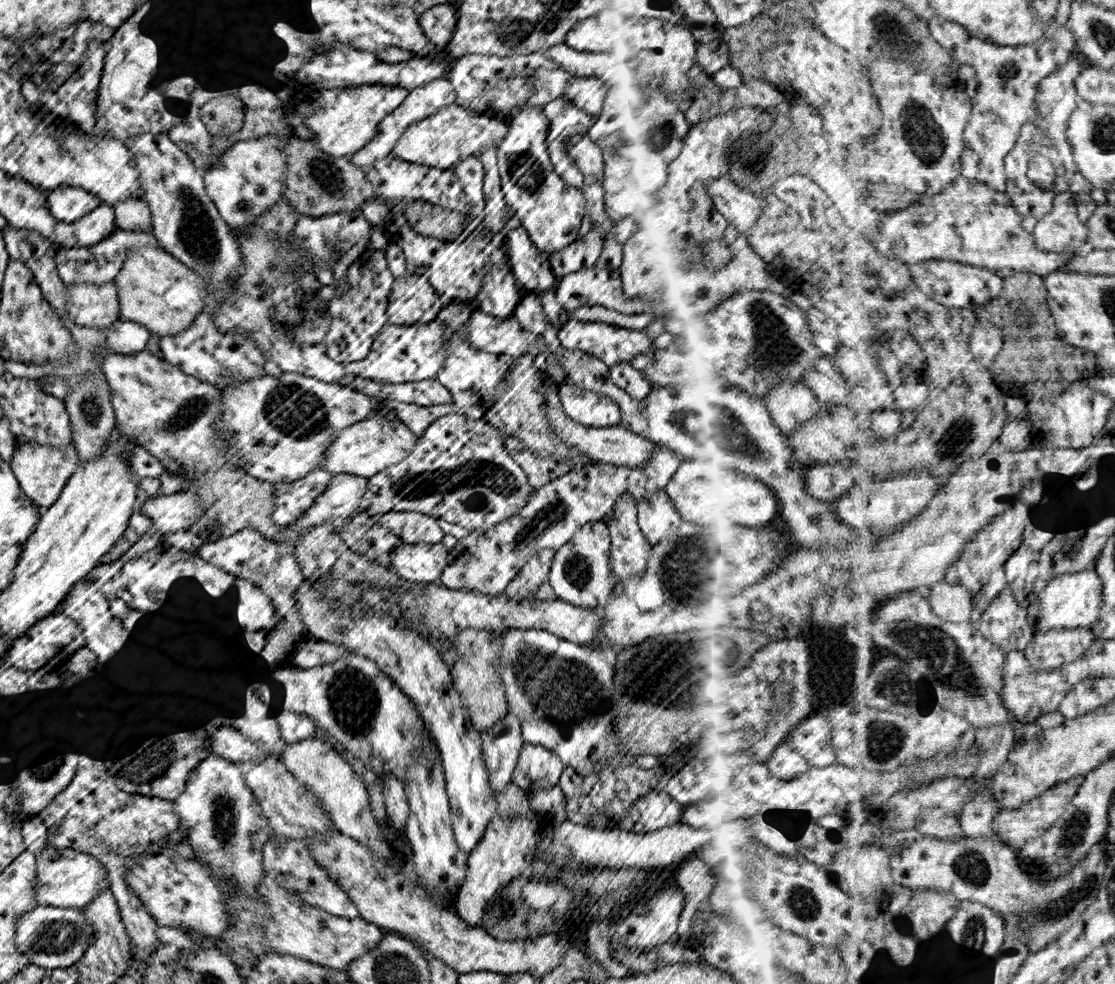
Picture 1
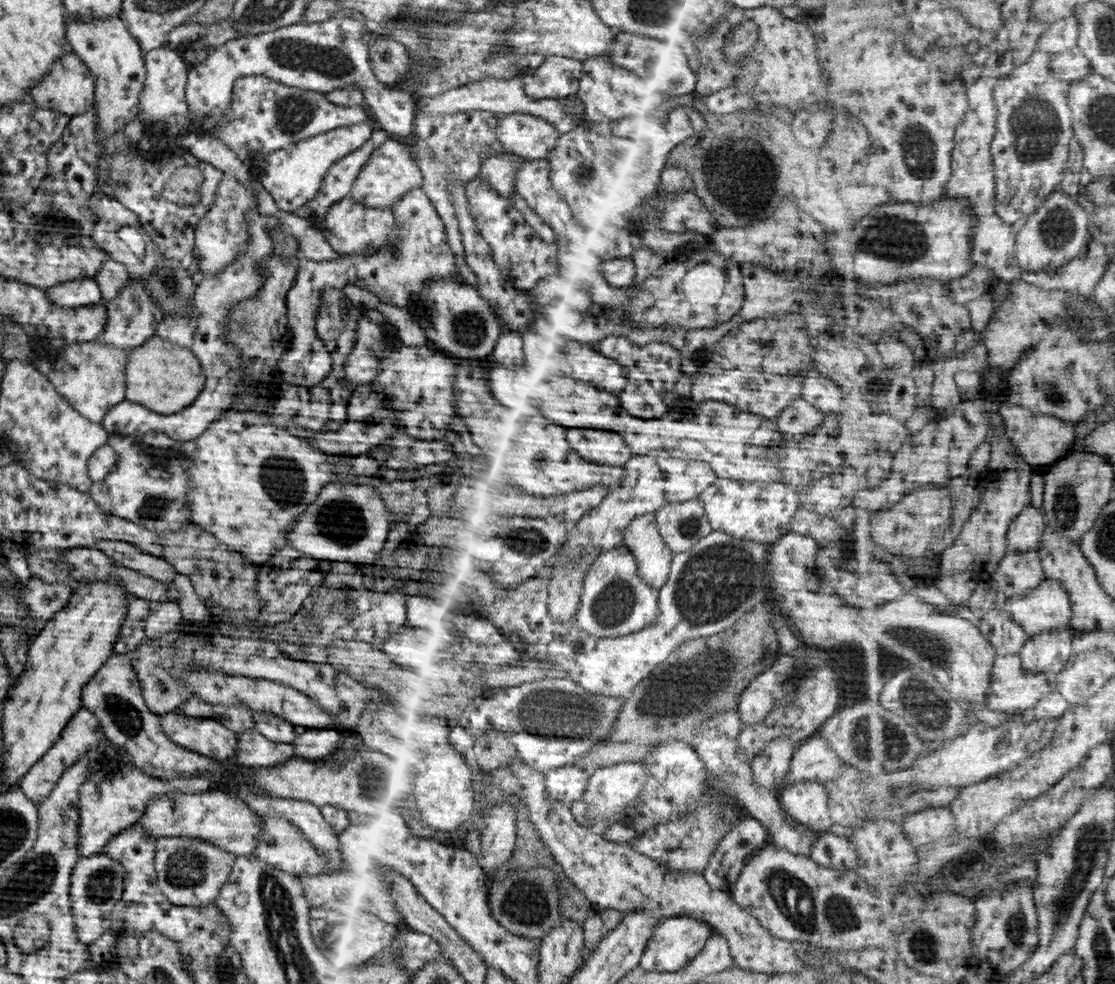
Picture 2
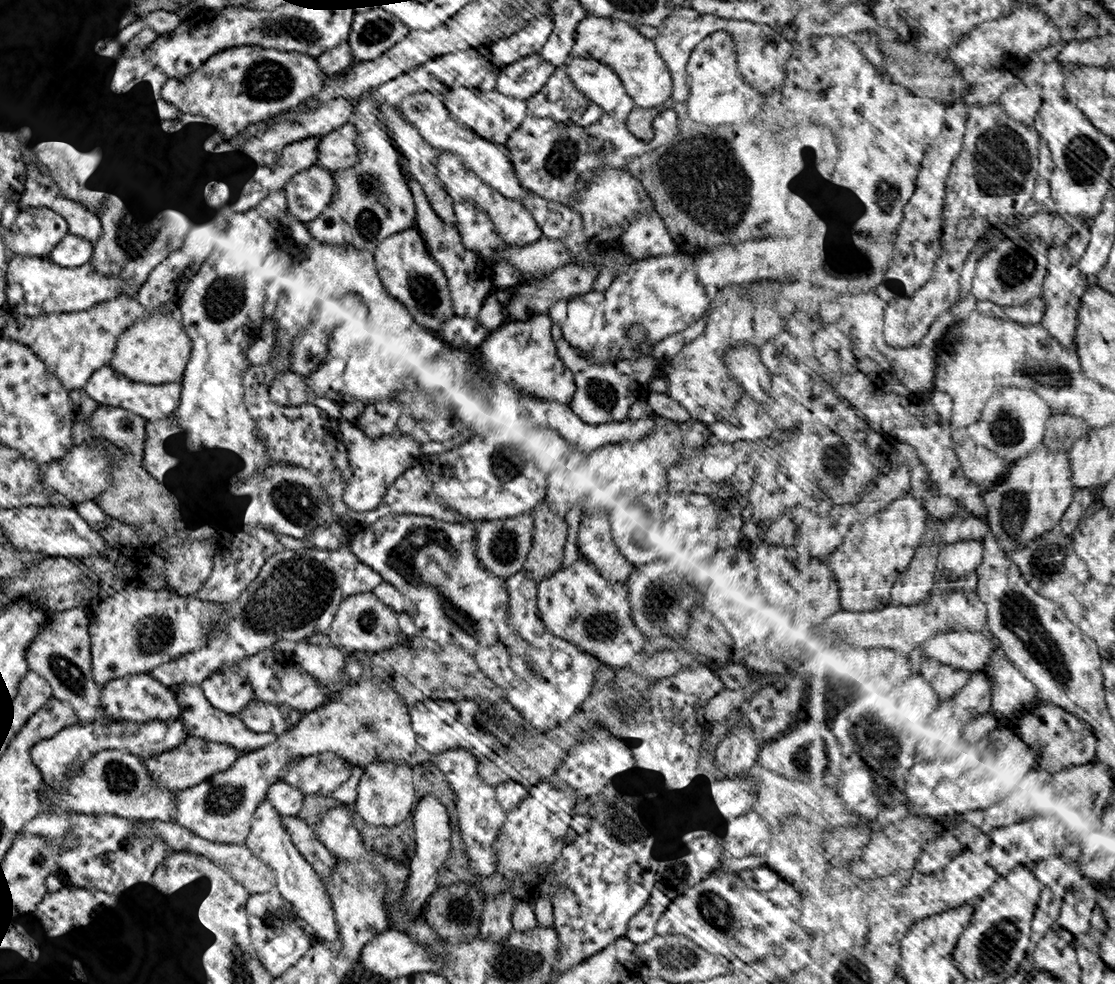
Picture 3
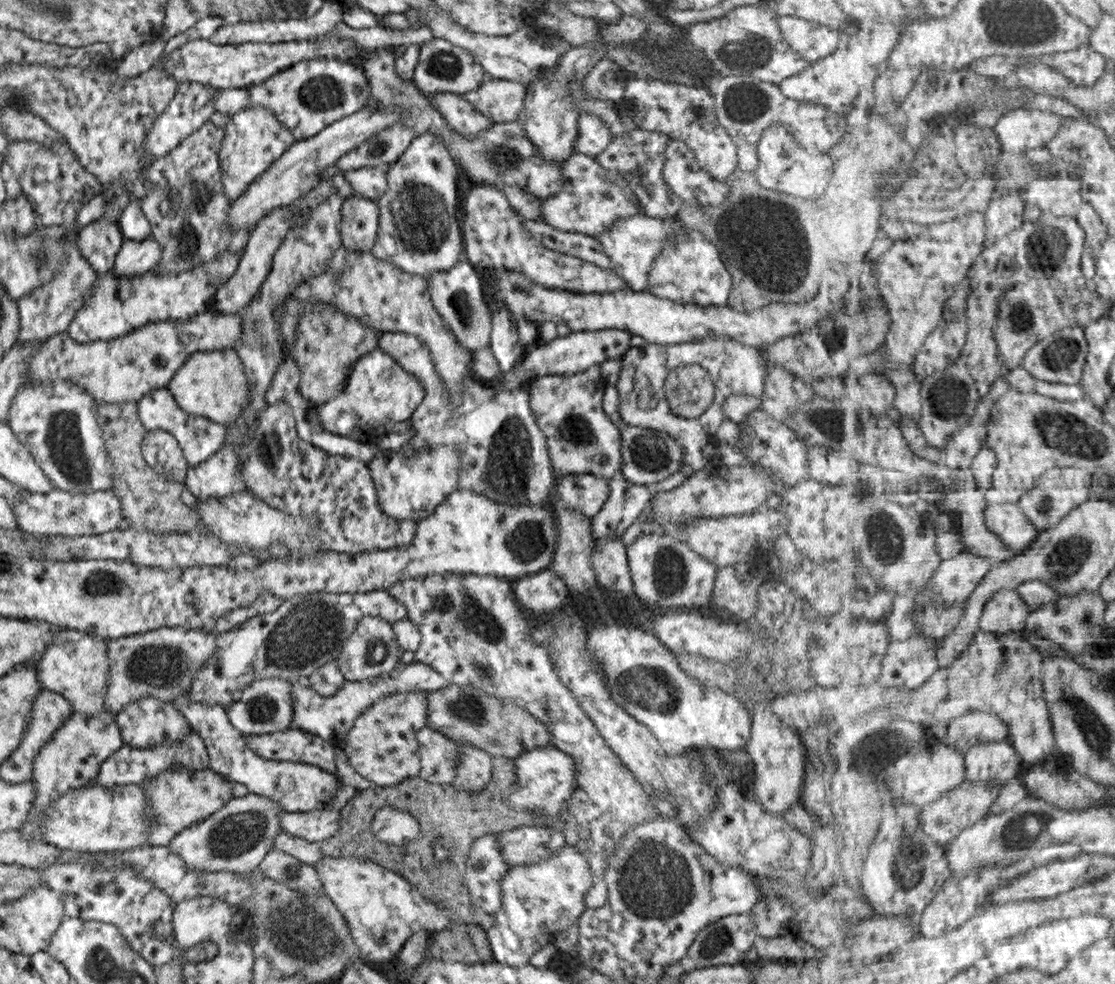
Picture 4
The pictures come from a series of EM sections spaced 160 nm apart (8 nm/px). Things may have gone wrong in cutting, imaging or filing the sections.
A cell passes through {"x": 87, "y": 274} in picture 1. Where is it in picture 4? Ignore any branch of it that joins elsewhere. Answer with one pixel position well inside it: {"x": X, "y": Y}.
{"x": 186, "y": 211}

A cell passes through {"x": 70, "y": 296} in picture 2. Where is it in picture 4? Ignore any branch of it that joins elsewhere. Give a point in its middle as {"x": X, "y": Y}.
{"x": 134, "y": 257}

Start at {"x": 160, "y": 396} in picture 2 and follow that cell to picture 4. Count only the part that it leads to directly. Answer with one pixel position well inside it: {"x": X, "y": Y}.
{"x": 215, "y": 385}

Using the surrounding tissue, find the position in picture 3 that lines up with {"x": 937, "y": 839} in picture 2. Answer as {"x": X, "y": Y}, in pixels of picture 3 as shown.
{"x": 871, "y": 870}

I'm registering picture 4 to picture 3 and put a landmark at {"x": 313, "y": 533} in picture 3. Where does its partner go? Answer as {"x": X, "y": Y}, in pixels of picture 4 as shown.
{"x": 326, "y": 574}

